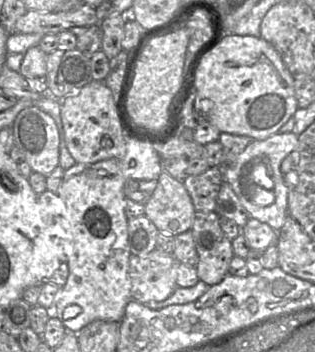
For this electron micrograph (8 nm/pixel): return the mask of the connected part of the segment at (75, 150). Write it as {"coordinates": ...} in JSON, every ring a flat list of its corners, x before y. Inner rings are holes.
{"coordinates":[[91,81,62,99,61,120,66,147,76,163,93,164,125,156,127,138,118,121,112,92,104,82]]}

